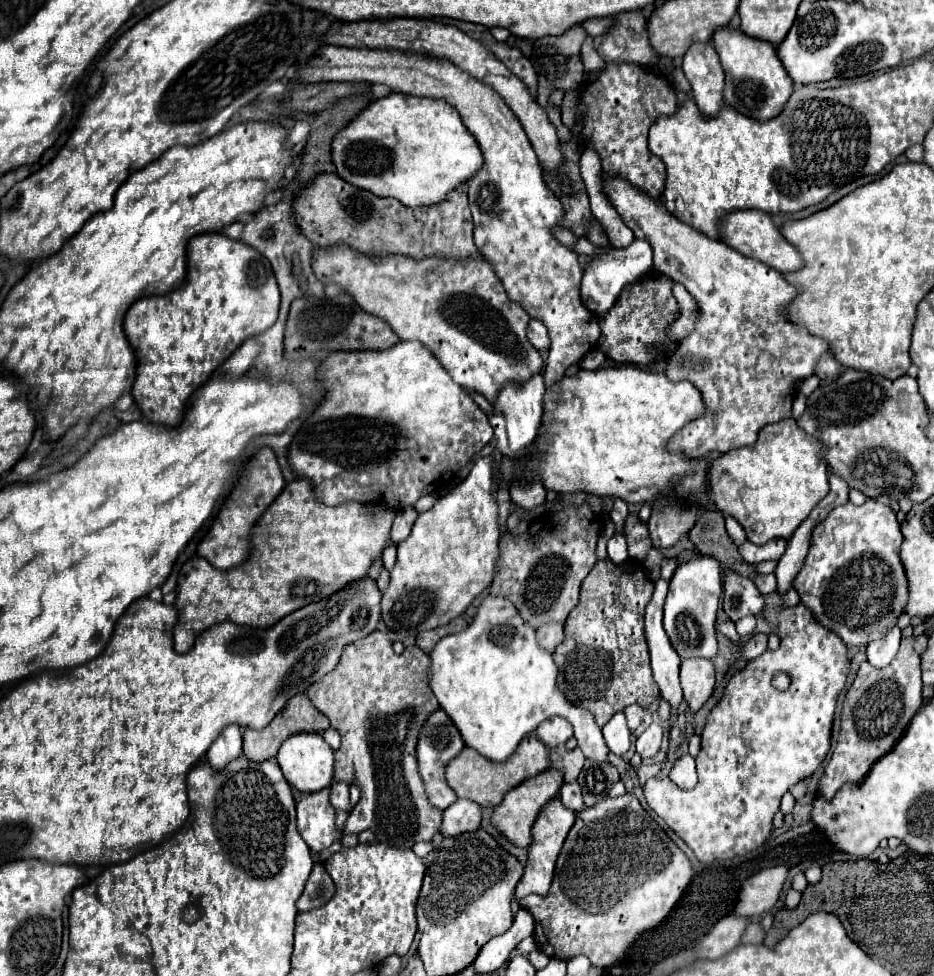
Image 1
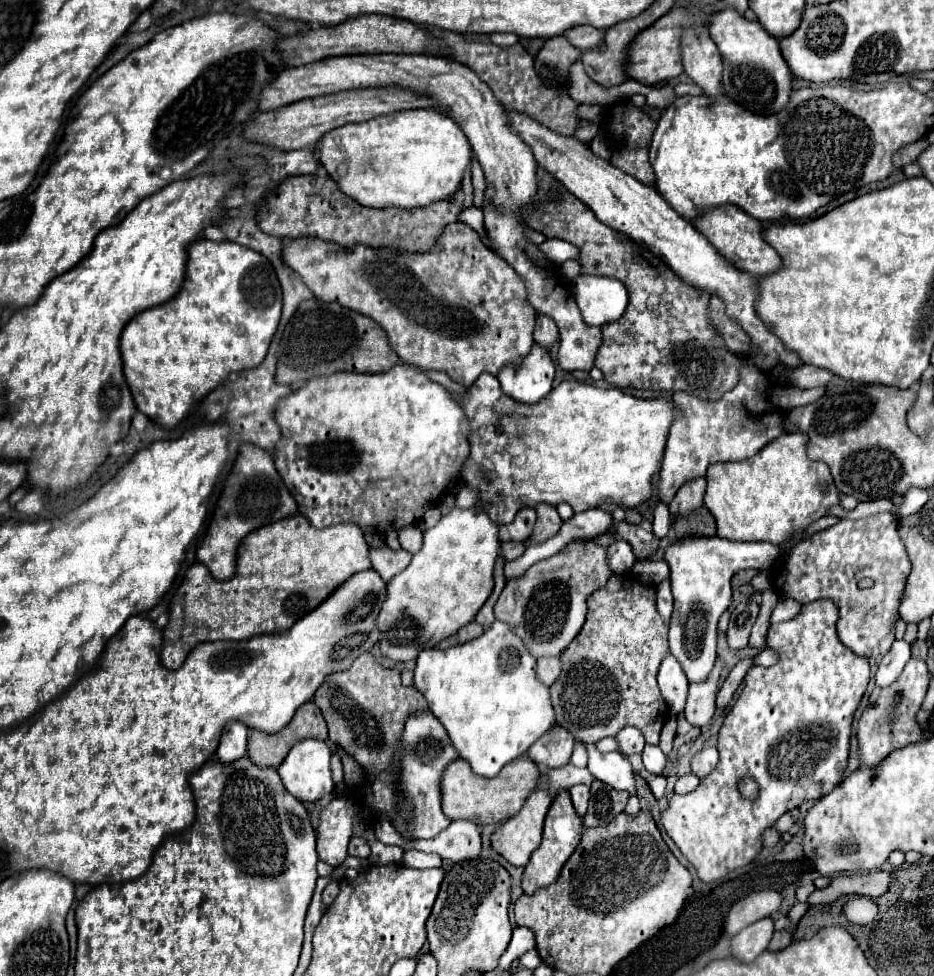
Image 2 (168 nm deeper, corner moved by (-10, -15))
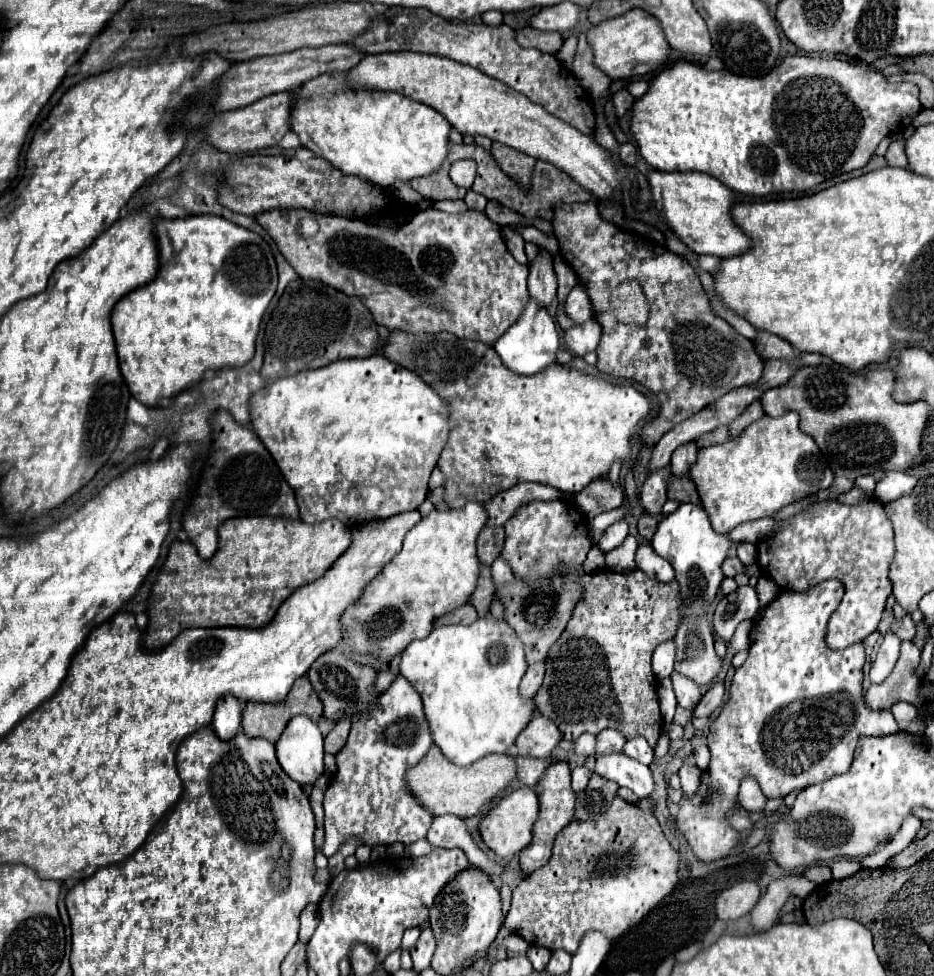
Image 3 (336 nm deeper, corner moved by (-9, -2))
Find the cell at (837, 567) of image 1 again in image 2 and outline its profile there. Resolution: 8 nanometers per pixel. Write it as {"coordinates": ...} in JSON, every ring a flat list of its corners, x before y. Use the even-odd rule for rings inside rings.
{"coordinates":[[877,513,865,519,841,519,837,525,815,533,813,537,799,541,795,549,783,559,783,585,781,595,793,597,807,605,811,601,829,599,839,607,837,635,845,647,855,655,867,659,881,659,895,641,895,623,899,621,899,603,905,589,905,579,911,571,911,563,905,551,905,543,899,535,897,519,891,513]]}

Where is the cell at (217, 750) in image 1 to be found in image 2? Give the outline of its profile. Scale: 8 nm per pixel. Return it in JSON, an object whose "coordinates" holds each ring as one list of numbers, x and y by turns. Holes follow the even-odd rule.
{"coordinates":[[227,723,221,743,217,747,217,759,221,763,235,763,247,755,247,733,249,729,241,723]]}

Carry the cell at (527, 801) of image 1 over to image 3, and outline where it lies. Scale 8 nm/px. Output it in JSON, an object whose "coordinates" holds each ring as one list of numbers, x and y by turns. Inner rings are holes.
{"coordinates":[[522,786,514,792,510,792,508,796,504,796,502,800,498,800,488,814,480,820,478,828,480,828,480,836,484,840,484,844,498,856,506,858,506,856,516,856,522,848,526,848,530,844,530,836,532,836,532,824,538,816,538,796,532,788]]}

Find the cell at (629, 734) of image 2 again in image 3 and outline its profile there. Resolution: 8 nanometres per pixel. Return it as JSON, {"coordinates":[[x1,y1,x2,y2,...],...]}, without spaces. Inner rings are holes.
{"coordinates":[[606,728,596,736,596,756,620,752,624,748,624,744,626,744,626,740,622,734,618,734,618,730]]}

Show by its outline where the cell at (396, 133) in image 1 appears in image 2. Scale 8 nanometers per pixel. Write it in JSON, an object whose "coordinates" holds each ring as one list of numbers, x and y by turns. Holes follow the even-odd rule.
{"coordinates":[[433,109,395,111,391,115,375,117,365,123,343,125,337,131,329,131,323,139,319,139,317,147,321,153,321,165,327,169,329,177,337,181,339,189,351,199,377,209,415,209,451,199,459,191,463,175,473,163,473,149,461,127,451,117]]}

